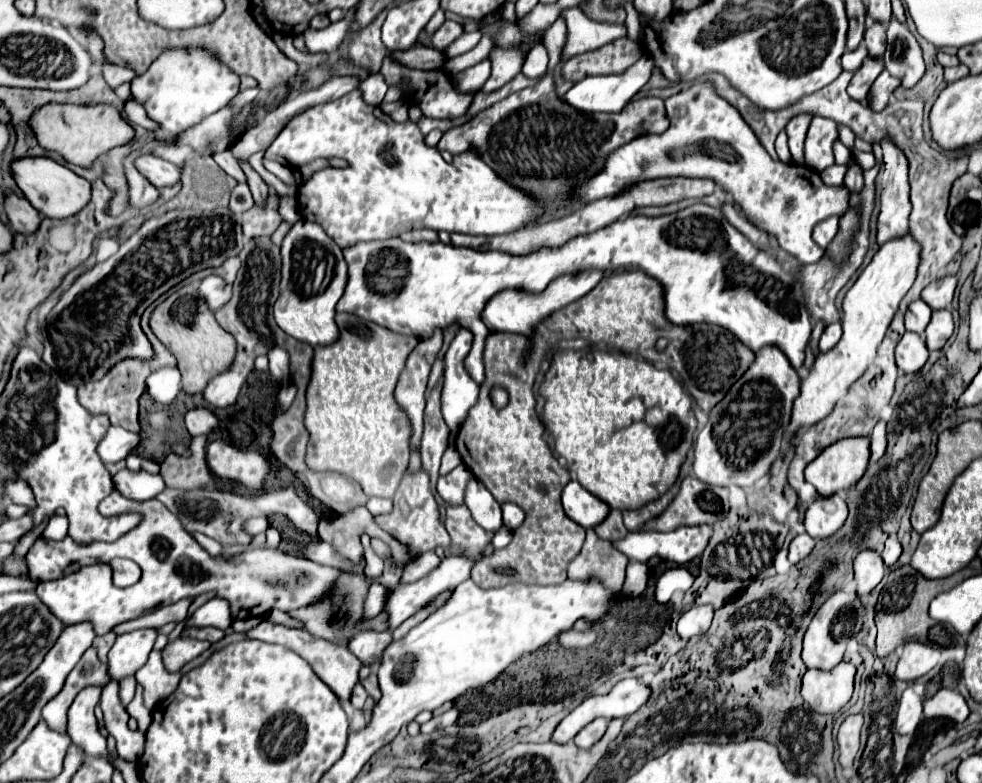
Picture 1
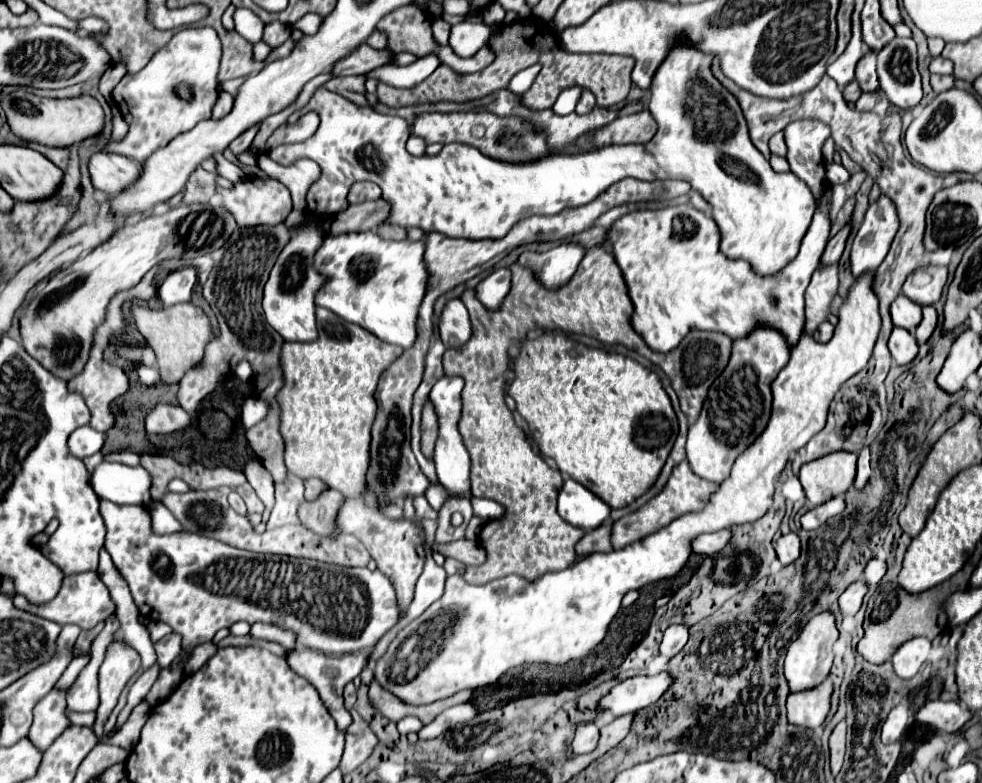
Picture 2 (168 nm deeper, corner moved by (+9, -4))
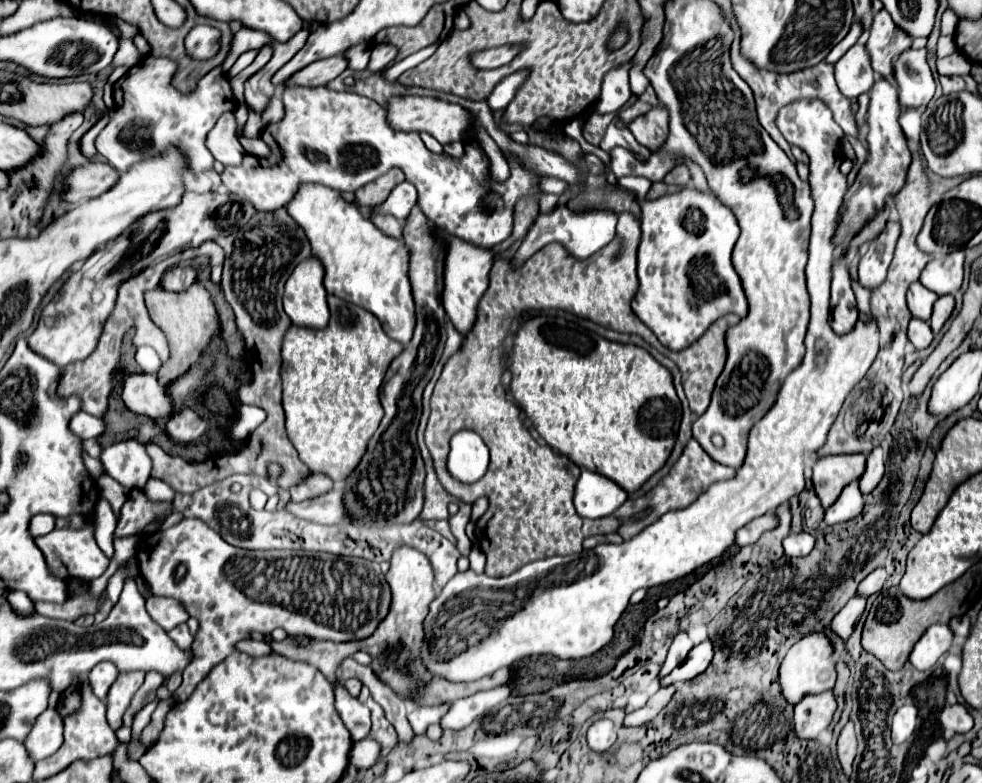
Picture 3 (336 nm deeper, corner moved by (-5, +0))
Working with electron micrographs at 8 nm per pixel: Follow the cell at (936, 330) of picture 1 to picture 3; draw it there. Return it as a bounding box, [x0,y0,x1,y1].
[930,296,956,334]

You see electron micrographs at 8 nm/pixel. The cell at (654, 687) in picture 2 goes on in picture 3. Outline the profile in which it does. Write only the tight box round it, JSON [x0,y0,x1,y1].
[660,640,714,686]

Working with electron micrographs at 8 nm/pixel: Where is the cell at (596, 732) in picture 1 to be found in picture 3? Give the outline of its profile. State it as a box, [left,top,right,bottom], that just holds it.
[588,720,616,752]

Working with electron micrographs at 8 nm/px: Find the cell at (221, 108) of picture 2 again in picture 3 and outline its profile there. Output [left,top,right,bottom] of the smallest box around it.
[206,112,244,166]

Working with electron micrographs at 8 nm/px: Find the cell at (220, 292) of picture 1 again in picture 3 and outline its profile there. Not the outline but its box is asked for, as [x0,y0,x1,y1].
[162,264,196,292]

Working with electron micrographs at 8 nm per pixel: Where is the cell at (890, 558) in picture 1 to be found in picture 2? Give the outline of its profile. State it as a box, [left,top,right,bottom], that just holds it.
[864,558,888,584]

